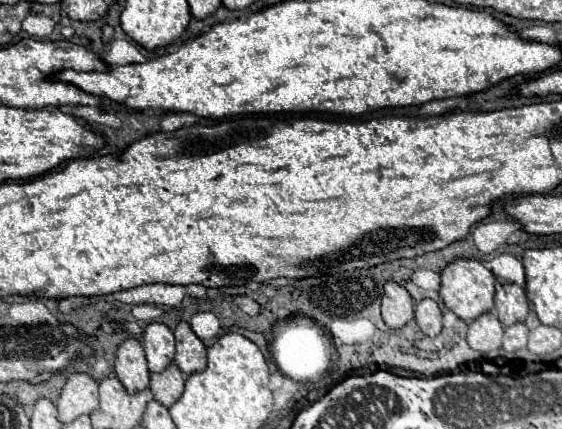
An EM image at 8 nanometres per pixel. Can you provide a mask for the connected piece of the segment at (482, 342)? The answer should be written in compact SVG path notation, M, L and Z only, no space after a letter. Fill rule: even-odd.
M488 311L470 323L468 345L476 351L500 349L502 335L504 335L504 325L500 323L500 319L492 311Z

